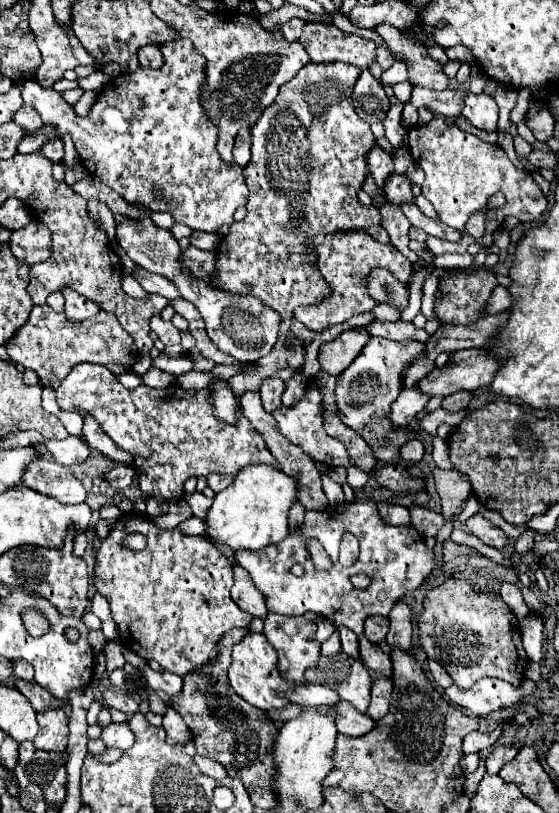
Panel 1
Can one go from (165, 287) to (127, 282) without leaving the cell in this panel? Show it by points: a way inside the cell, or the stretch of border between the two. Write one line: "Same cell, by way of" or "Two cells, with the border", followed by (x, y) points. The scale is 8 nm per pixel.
Two cells, with the border (133, 276), (139, 282), (139, 285), (141, 285), (141, 287), (148, 294)

